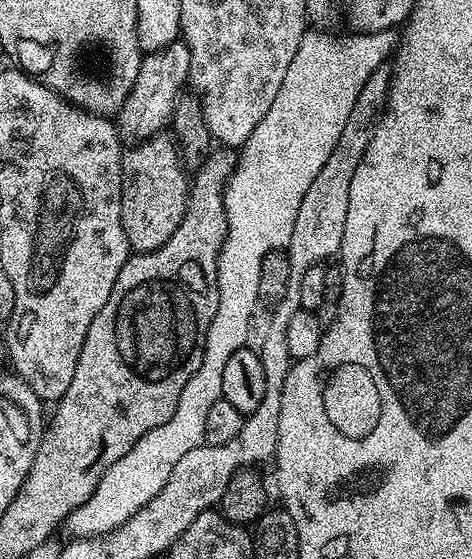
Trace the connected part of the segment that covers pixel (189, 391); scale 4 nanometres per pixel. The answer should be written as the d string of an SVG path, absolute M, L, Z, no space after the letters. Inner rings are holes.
M397 29L381 30L371 34L351 33L347 42L336 42L322 32L307 32L302 35L296 48L296 56L292 56L292 64L288 64L288 72L284 76L284 84L280 84L280 92L276 92L276 100L272 100L272 108L268 108L264 120L256 124L256 132L248 136L248 140L240 148L236 158L234 173L226 183L224 192L224 208L230 206L230 219L226 221L226 238L222 245L226 254L220 251L222 259L222 290L218 293L216 312L212 316L212 324L208 324L208 332L204 340L204 352L200 360L200 368L192 372L188 384L184 384L184 392L180 392L180 400L176 404L176 412L172 420L160 424L160 428L152 428L144 436L140 436L137 444L127 454L120 456L108 472L100 480L96 492L80 508L76 508L66 519L65 529L71 530L74 538L88 538L109 534L122 526L140 508L144 508L158 495L160 488L168 480L172 468L180 461L184 452L192 452L192 448L203 445L204 419L212 404L222 397L225 365L228 364L232 352L243 349L247 345L246 337L250 334L250 317L254 309L260 306L258 297L260 286L260 264L265 254L272 250L285 251L288 240L292 236L292 224L296 224L296 212L300 208L300 200L304 200L304 192L308 192L312 180L316 180L316 172L324 168L324 160L332 156L332 148L336 148L336 140L340 140L340 132L348 121L348 112L352 112L352 104L356 104L356 96L360 96L360 88L364 88L364 80L372 72L383 65L382 62L393 55L400 37Z

